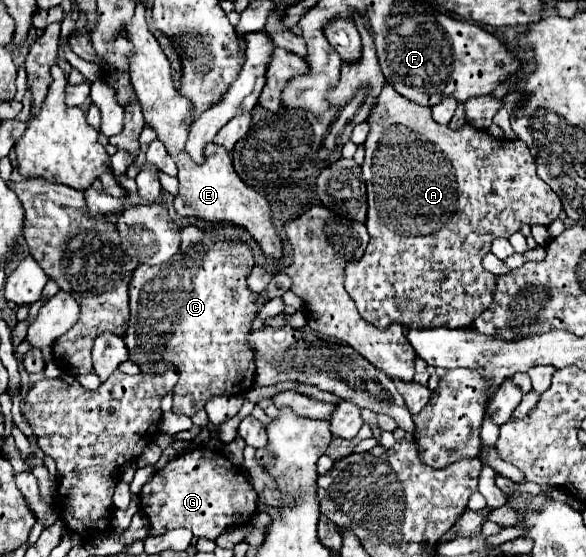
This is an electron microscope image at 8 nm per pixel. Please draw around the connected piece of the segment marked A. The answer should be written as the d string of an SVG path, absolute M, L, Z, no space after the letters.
M389 83L383 85L371 115L369 115L369 135L365 141L365 163L361 165L361 177L365 181L367 187L367 231L371 235L367 251L363 255L363 259L359 259L357 263L351 261L345 269L347 277L345 277L345 289L351 295L351 299L357 303L357 309L361 313L363 319L367 319L369 323L377 325L377 327L387 327L391 321L403 323L405 327L451 327L451 329L461 329L461 327L469 327L493 301L493 291L495 291L495 279L497 275L489 273L483 269L481 259L483 255L491 249L491 241L495 237L511 237L515 231L519 231L519 227L523 223L527 225L549 225L553 219L559 217L561 213L561 199L559 195L537 175L535 171L535 161L533 155L529 153L529 147L521 141L521 139L495 139L491 137L487 131L479 131L471 125L463 125L459 129L449 129L447 125L437 125L431 119L431 109L411 103L409 99L401 97Z

